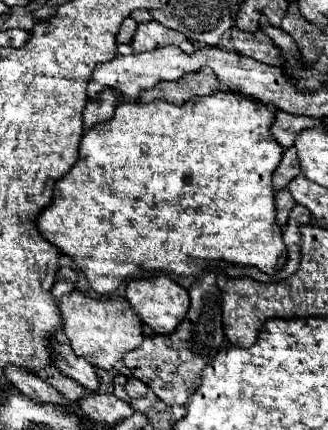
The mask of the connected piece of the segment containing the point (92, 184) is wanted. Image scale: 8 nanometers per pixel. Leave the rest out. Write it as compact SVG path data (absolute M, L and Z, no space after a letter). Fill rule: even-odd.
M216 91L208 97L196 97L196 101L186 101L184 105L174 105L162 99L156 99L152 103L118 103L116 115L110 121L94 125L88 133L85 133L80 143L80 159L70 169L68 175L64 175L64 181L58 181L58 193L62 191L64 197L56 195L52 205L46 207L38 217L38 229L40 233L56 245L64 255L72 257L76 265L82 269L82 273L88 277L92 289L100 295L112 293L118 289L118 285L136 273L152 275L152 273L174 273L174 275L192 275L202 273L210 261L224 259L234 265L250 265L258 267L260 271L272 275L286 265L288 253L286 245L282 241L282 231L276 225L276 199L272 189L272 173L276 171L276 165L280 163L280 157L284 149L276 143L276 139L270 133L274 121L274 111L258 101L250 101L238 93L232 91Z

